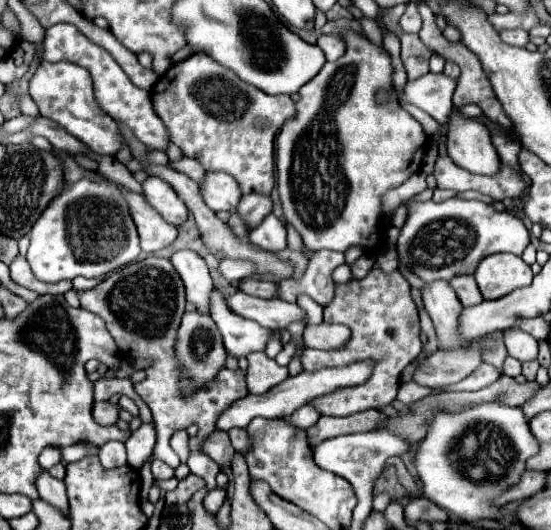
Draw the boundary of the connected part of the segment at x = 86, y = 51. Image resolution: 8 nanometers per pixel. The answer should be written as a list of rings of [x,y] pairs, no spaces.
[[[62,22],[62,24],[54,24],[54,26],[50,26],[46,30],[46,38],[44,38],[44,60],[46,62],[70,60],[74,64],[80,64],[80,66],[88,68],[88,72],[92,74],[92,80],[94,80],[94,98],[96,98],[98,106],[110,118],[114,118],[114,120],[122,122],[124,126],[128,126],[132,130],[132,134],[144,146],[156,148],[156,150],[166,150],[166,144],[168,144],[166,126],[164,126],[164,122],[158,118],[158,114],[152,108],[150,92],[134,86],[130,82],[130,78],[114,62],[114,58],[106,50],[102,50],[100,46],[92,44],[76,26]]]

